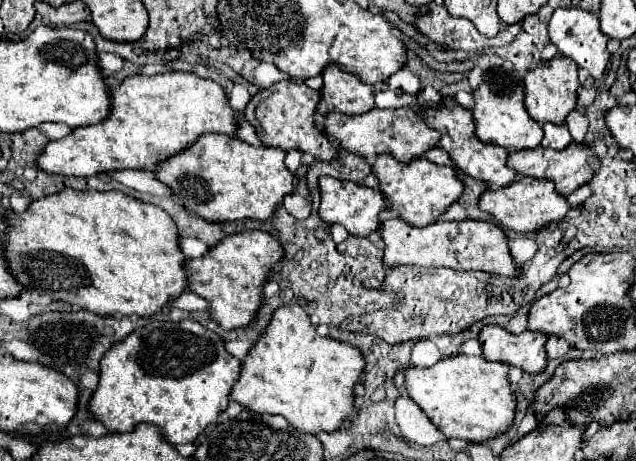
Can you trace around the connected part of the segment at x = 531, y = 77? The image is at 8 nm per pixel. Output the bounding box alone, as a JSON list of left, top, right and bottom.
[525,55,579,125]

